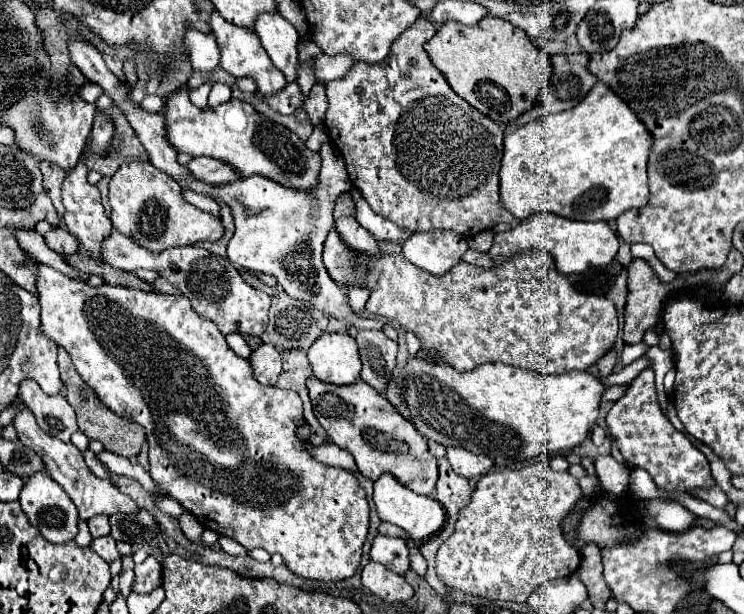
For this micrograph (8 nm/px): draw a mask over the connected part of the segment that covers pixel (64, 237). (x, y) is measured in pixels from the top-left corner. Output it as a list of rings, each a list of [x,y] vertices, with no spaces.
[[[57,226],[49,234],[45,234],[45,242],[47,242],[47,246],[51,250],[59,252],[61,256],[69,256],[69,254],[75,254],[79,250],[77,238],[73,238],[73,234],[69,234],[67,230],[63,230],[61,226]]]

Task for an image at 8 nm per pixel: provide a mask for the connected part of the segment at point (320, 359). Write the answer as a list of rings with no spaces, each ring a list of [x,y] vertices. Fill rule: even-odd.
[[[347,332],[321,334],[307,352],[313,376],[329,384],[353,384],[361,372],[357,342]]]

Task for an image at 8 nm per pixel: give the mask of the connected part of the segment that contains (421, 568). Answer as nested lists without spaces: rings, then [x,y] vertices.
[[[411,544],[411,568],[413,568],[421,578],[423,578],[425,572],[427,572],[427,562],[425,562],[425,558],[421,558],[419,548],[415,548],[413,544]]]

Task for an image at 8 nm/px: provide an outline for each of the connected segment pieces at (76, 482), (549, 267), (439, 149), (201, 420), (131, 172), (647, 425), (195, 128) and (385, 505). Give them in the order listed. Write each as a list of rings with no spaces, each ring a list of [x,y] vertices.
[[[21,406],[21,412],[15,416],[13,420],[13,426],[17,428],[19,432],[19,440],[31,448],[33,452],[37,452],[43,462],[45,462],[45,468],[47,468],[47,474],[57,480],[57,484],[69,494],[69,498],[73,500],[73,504],[77,506],[79,510],[79,520],[89,520],[91,516],[97,516],[97,514],[105,514],[105,516],[111,516],[111,514],[117,514],[117,512],[125,512],[125,514],[137,514],[139,506],[123,492],[119,492],[117,486],[113,486],[111,482],[107,480],[101,480],[97,476],[91,474],[91,470],[87,468],[85,460],[83,460],[83,454],[73,446],[73,444],[65,444],[49,434],[45,434],[33,414],[29,412],[27,406]]]
[[[331,230],[325,240],[323,262],[329,276],[341,286],[365,286],[371,290],[367,310],[375,316],[383,316],[391,322],[399,322],[405,330],[411,330],[421,340],[421,350],[435,360],[449,362],[459,372],[469,372],[485,362],[503,362],[509,366],[533,370],[539,374],[565,374],[571,370],[587,370],[593,366],[615,342],[617,336],[617,310],[604,295],[585,294],[575,290],[563,274],[557,272],[549,254],[527,252],[517,254],[511,260],[491,270],[459,262],[443,276],[433,276],[409,260],[399,256],[365,258],[353,254],[339,238],[337,230]]]
[[[419,18],[391,46],[389,56],[377,66],[357,62],[345,78],[325,84],[329,100],[325,126],[333,146],[343,154],[349,178],[363,192],[369,206],[403,230],[451,230],[471,238],[499,222],[513,224],[513,214],[501,208],[499,166],[503,158],[503,128],[453,94],[445,76],[429,62],[423,44],[433,38],[435,26]]]
[[[39,264],[37,266],[37,290],[39,290],[39,304],[41,304],[41,334],[53,340],[57,346],[65,348],[81,374],[81,378],[93,388],[97,398],[117,416],[123,416],[135,424],[141,424],[147,432],[149,440],[149,464],[151,464],[151,478],[157,482],[157,494],[161,498],[173,498],[177,500],[187,512],[191,512],[205,528],[235,538],[241,542],[247,550],[253,548],[265,548],[269,554],[279,552],[285,558],[285,564],[289,566],[291,572],[303,578],[311,580],[321,580],[321,582],[337,582],[343,578],[349,578],[355,574],[361,558],[361,548],[369,530],[369,504],[365,500],[365,492],[359,486],[357,478],[343,470],[343,468],[333,468],[333,466],[323,466],[311,458],[311,454],[305,452],[303,440],[295,436],[297,424],[305,424],[303,420],[303,408],[301,408],[301,398],[293,390],[281,390],[277,386],[261,386],[253,378],[253,370],[249,360],[239,358],[225,342],[225,336],[217,330],[213,322],[207,318],[201,318],[191,302],[183,296],[169,296],[161,292],[143,292],[143,290],[133,290],[133,288],[123,288],[123,286],[109,286],[103,284],[99,288],[89,286],[83,280],[73,280],[67,278],[65,274]]]
[[[129,160],[125,164],[119,166],[119,170],[111,176],[109,182],[109,206],[111,206],[111,224],[115,230],[119,230],[121,234],[133,238],[141,248],[149,250],[149,252],[161,252],[165,248],[175,248],[175,246],[189,246],[195,242],[217,242],[223,234],[225,234],[225,226],[221,222],[221,218],[215,218],[213,214],[207,214],[191,204],[187,204],[181,196],[181,186],[177,186],[177,182],[173,182],[173,178],[169,178],[169,174],[157,170],[151,162],[143,162],[143,160]]]
[[[651,368],[643,370],[631,382],[627,394],[613,404],[607,416],[607,426],[611,438],[617,440],[625,462],[647,470],[661,490],[689,492],[691,488],[709,488],[715,484],[707,458],[681,432],[677,432],[661,412],[655,392],[655,372]]]
[[[181,90],[165,104],[165,124],[169,142],[177,152],[187,152],[191,156],[211,156],[229,166],[233,166],[243,178],[259,174],[279,182],[281,186],[293,190],[315,190],[321,170],[319,152],[311,152],[305,142],[299,140],[291,130],[275,124],[261,114],[257,114],[249,104],[239,100],[229,100],[217,108],[197,108],[189,100],[189,92]]]
[[[383,474],[377,482],[375,482],[375,492],[373,492],[373,502],[377,508],[377,514],[383,522],[389,524],[397,524],[399,528],[403,528],[411,540],[427,540],[429,536],[433,536],[437,530],[441,530],[443,522],[445,522],[445,510],[443,506],[431,498],[431,496],[421,496],[415,494],[413,490],[405,488],[403,484],[399,484],[391,474]]]

